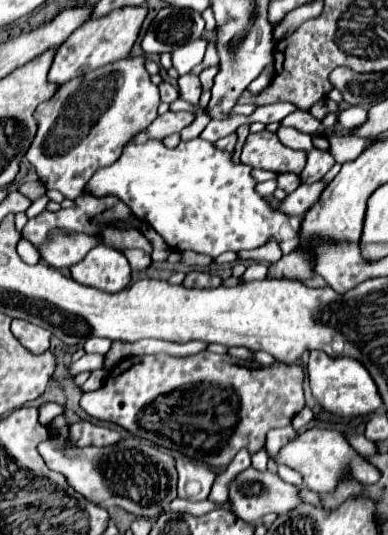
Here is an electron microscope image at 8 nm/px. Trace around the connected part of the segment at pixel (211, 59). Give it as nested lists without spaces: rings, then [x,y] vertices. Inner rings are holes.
[[[208,42],[208,50],[206,50],[206,56],[202,60],[200,66],[194,68],[194,74],[200,74],[204,68],[208,66],[218,66],[218,54],[216,54],[216,44],[214,42]]]

